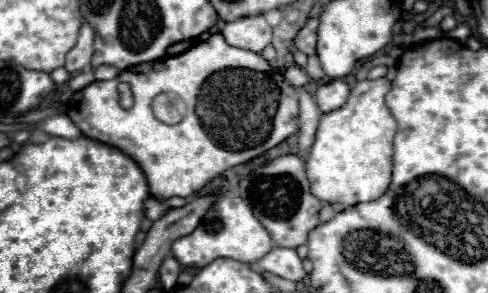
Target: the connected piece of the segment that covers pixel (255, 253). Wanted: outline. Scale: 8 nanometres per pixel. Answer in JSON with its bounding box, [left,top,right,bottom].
[172,197,274,267]

